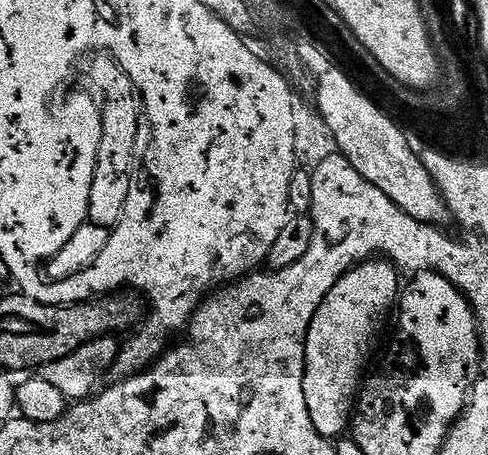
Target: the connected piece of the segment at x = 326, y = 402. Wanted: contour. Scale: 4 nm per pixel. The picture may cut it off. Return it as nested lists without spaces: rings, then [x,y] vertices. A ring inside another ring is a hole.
[[[372,257],[344,273],[317,309],[301,347],[305,401],[317,430],[328,430],[331,411],[327,407],[350,408],[356,402],[375,338],[401,294],[399,278],[401,275],[394,263]]]

